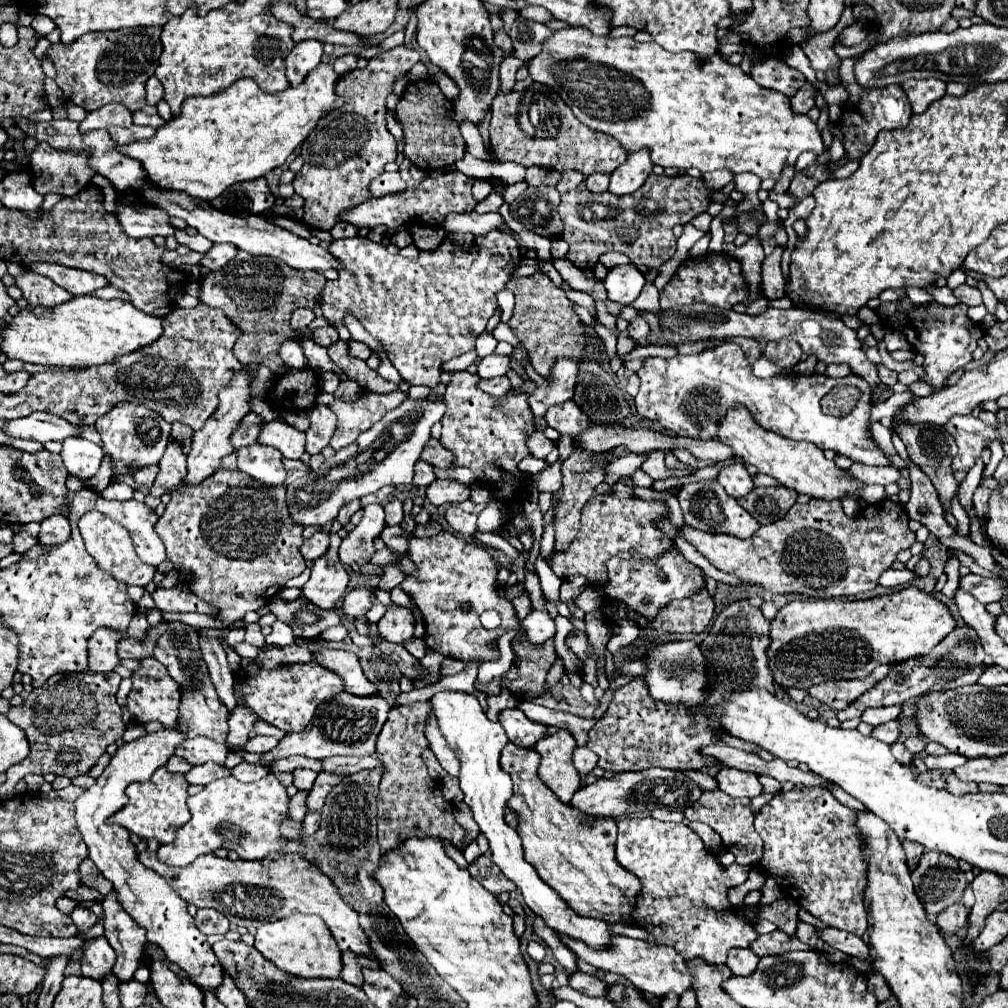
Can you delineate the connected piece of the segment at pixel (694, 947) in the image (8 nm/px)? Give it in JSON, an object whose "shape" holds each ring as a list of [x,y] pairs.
{"shape":[[[652,817],[644,819],[620,819],[618,821],[618,841],[616,841],[616,859],[618,863],[632,871],[642,881],[642,891],[638,895],[636,911],[632,917],[638,927],[650,931],[652,943],[664,943],[674,947],[684,959],[702,957],[712,965],[726,963],[726,953],[732,947],[750,947],[750,943],[758,937],[752,929],[750,921],[738,917],[734,911],[730,913],[730,903],[726,899],[726,891],[746,881],[750,867],[742,867],[732,863],[724,867],[718,861],[716,853],[706,851],[702,839],[684,823],[664,823]]]}

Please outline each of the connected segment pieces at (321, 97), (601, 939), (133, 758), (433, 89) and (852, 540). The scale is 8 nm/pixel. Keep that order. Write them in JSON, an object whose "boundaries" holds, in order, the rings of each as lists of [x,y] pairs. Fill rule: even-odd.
{"boundaries":[[[[320,63],[314,71],[308,73],[304,83],[298,87],[288,87],[280,93],[264,93],[254,79],[244,77],[212,97],[188,97],[182,103],[182,113],[160,127],[152,139],[134,141],[118,149],[124,155],[138,159],[152,183],[158,187],[186,191],[192,197],[212,201],[232,183],[252,181],[266,175],[274,167],[280,167],[286,157],[308,137],[326,111],[332,111],[332,107],[340,107],[340,103],[344,103],[340,95],[336,95],[336,79],[338,73],[330,63]]],[[[440,691],[430,699],[436,715],[436,723],[448,741],[450,749],[456,753],[460,759],[460,789],[464,791],[464,801],[474,813],[474,821],[478,823],[480,831],[486,835],[490,841],[490,851],[492,851],[492,861],[500,867],[500,871],[516,883],[516,887],[522,891],[524,903],[540,915],[548,927],[552,927],[556,933],[574,937],[584,941],[590,947],[606,947],[610,943],[610,929],[608,923],[592,917],[580,917],[576,915],[564,901],[562,897],[548,887],[536,869],[524,859],[522,851],[522,839],[516,829],[512,829],[504,821],[504,811],[508,807],[508,799],[512,797],[512,781],[510,775],[500,767],[500,751],[508,743],[508,737],[502,729],[500,723],[488,721],[484,715],[478,699],[468,693],[460,691]]],[[[162,729],[158,733],[148,733],[132,743],[124,743],[104,773],[96,779],[96,783],[76,799],[76,825],[88,845],[88,857],[96,863],[100,873],[112,881],[118,893],[118,901],[122,903],[124,911],[146,929],[148,941],[160,945],[166,957],[176,963],[188,975],[188,979],[196,983],[196,987],[216,993],[220,979],[224,979],[224,971],[212,947],[208,945],[206,935],[196,929],[192,915],[186,911],[186,901],[180,899],[180,895],[176,895],[176,891],[172,891],[172,887],[160,875],[156,875],[156,871],[144,867],[136,859],[136,849],[128,831],[106,825],[106,819],[128,803],[126,787],[134,781],[148,781],[158,767],[166,765],[170,755],[174,755],[174,747],[178,747],[184,739],[186,735],[180,729]]],[[[416,81],[406,87],[406,93],[402,95],[396,107],[396,119],[402,125],[406,135],[404,155],[422,171],[446,169],[464,157],[464,151],[466,151],[464,139],[460,135],[458,123],[452,119],[450,105],[452,103],[444,97],[444,93],[436,83]]],[[[812,499],[810,503],[796,503],[784,519],[778,519],[772,525],[762,525],[756,535],[750,539],[738,539],[732,535],[714,535],[706,531],[698,531],[692,527],[684,527],[684,537],[720,571],[732,573],[744,583],[758,585],[772,595],[788,595],[796,593],[802,599],[840,599],[840,597],[854,597],[862,591],[870,591],[878,585],[878,577],[884,569],[888,569],[896,555],[902,549],[908,549],[916,535],[908,527],[906,509],[900,503],[884,499],[876,505],[868,505],[858,517],[848,517],[842,511],[840,501],[822,501]]]]}

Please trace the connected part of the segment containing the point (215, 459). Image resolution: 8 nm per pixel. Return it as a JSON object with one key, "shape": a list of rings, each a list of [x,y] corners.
{"shape":[[[244,365],[240,369],[240,373],[234,377],[234,381],[230,383],[230,387],[222,389],[220,395],[220,405],[216,409],[216,413],[204,423],[204,427],[194,433],[194,439],[192,439],[192,451],[188,455],[188,475],[184,479],[184,485],[196,485],[200,481],[204,481],[206,477],[210,477],[214,471],[218,471],[218,465],[220,465],[220,459],[228,453],[234,451],[232,443],[230,443],[230,435],[232,431],[236,429],[236,425],[240,423],[240,419],[250,411],[250,379],[248,379],[248,365]]]}

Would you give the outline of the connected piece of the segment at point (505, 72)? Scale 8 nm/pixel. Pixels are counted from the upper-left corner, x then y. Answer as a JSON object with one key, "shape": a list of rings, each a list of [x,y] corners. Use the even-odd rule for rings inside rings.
{"shape":[[[506,57],[500,65],[500,85],[502,85],[502,95],[506,95],[508,91],[514,89],[514,83],[516,83],[516,71],[522,67],[524,63],[516,57]]]}

